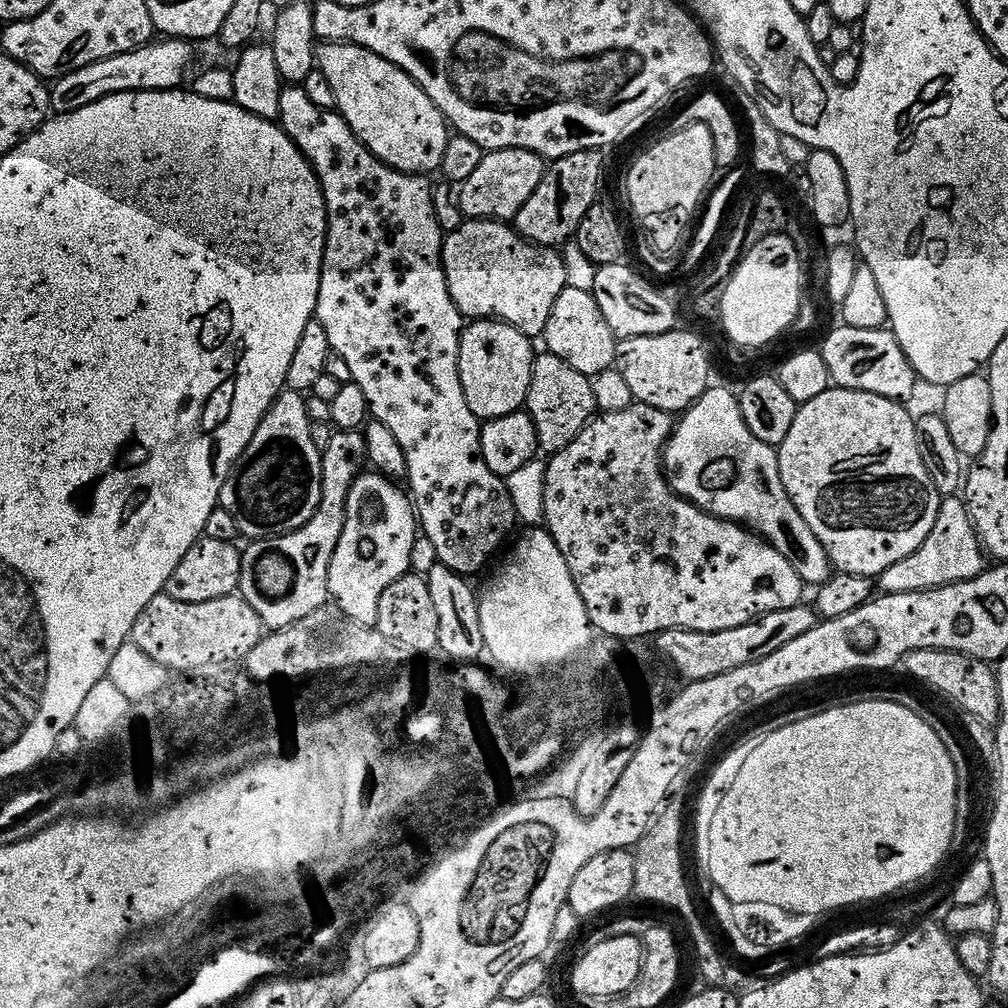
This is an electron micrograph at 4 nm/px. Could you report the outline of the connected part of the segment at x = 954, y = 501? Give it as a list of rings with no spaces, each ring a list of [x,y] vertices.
[[[953,494],[941,499],[934,526],[930,526],[930,534],[922,538],[918,550],[906,554],[906,558],[886,566],[886,570],[880,572],[880,592],[909,592],[937,588],[943,584],[969,580],[984,571],[986,553],[976,529],[972,527],[972,520],[968,517],[968,505],[963,499],[959,500],[960,498],[959,495]]]

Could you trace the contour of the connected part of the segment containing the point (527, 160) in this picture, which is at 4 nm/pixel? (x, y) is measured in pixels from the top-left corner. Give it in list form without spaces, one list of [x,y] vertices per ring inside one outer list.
[[[494,148],[485,151],[482,162],[478,162],[470,178],[466,178],[458,186],[460,208],[468,218],[511,221],[522,206],[522,202],[526,202],[526,198],[534,194],[534,186],[538,186],[545,167],[545,157],[530,150]]]

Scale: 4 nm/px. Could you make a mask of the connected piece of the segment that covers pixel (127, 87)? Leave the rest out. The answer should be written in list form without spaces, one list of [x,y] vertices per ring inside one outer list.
[[[156,38],[129,52],[110,54],[110,58],[98,58],[98,62],[78,66],[78,70],[70,70],[70,74],[62,74],[57,80],[51,81],[48,90],[51,111],[78,110],[78,106],[90,106],[90,102],[98,102],[98,98],[106,94],[175,89],[192,60],[192,48],[193,45],[187,40]]]

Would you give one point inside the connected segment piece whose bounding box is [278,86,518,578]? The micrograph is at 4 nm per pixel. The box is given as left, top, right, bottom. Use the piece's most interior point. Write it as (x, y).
(382, 298)

